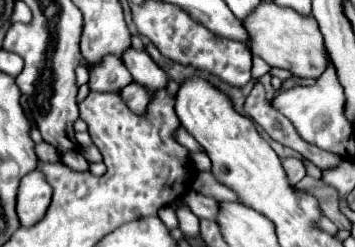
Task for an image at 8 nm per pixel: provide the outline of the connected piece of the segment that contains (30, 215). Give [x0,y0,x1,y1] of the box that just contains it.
[17,168,51,226]

